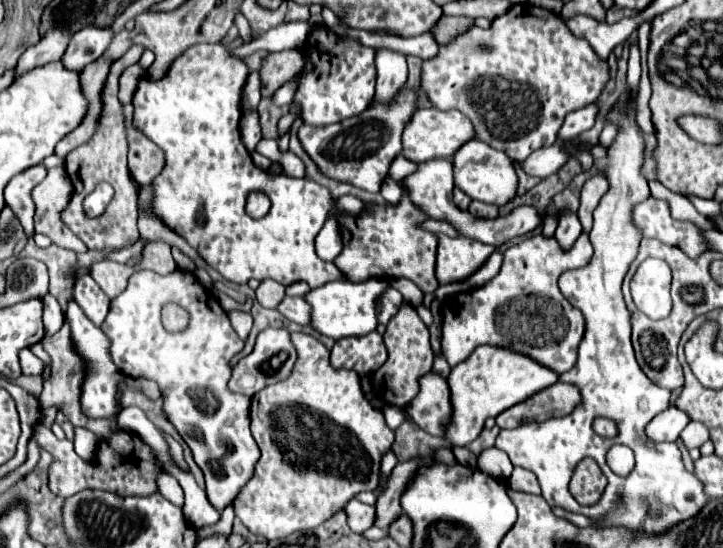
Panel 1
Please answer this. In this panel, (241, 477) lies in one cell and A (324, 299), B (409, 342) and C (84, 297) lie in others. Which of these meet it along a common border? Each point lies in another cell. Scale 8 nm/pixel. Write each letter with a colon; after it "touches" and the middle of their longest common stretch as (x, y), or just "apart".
A: apart
B: apart
C: touches (106, 314)

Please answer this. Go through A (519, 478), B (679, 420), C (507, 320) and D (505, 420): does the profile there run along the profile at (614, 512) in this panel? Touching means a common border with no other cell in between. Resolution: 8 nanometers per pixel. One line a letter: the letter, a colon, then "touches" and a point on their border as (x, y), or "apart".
A: touches (534, 475)
B: touches (648, 424)
C: touches (573, 305)
D: touches (552, 417)

